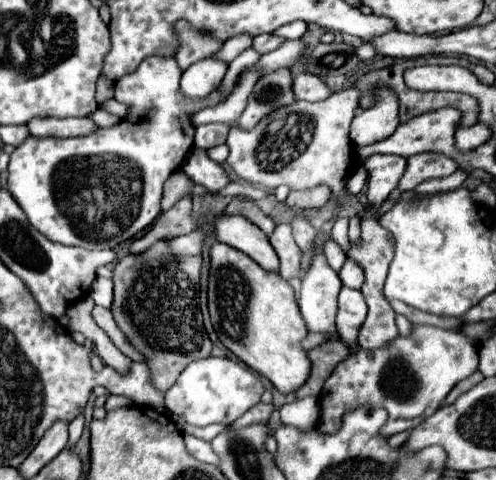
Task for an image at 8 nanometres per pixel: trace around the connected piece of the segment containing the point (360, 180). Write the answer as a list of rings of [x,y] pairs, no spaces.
[[[360,166],[360,168],[352,174],[348,188],[350,188],[350,192],[352,192],[352,194],[358,194],[358,192],[366,186],[366,182],[368,182],[368,172],[366,172],[366,168],[364,168],[364,166]]]

